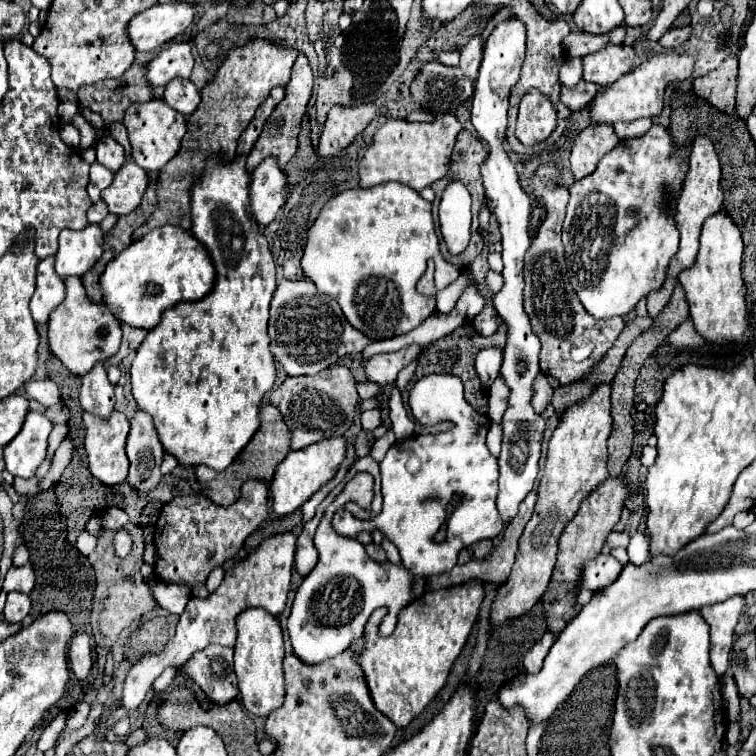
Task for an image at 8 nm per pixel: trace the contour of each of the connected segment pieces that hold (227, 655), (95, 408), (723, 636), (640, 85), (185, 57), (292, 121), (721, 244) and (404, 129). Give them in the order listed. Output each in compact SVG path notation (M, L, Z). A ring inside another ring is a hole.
M209 646L189 658L181 672L195 680L215 704L229 704L237 698L237 676L233 672L233 648Z
M97 364L91 372L85 374L85 378L81 378L81 382L83 382L79 390L81 408L93 416L107 420L115 410L115 394L113 384L107 378L105 366Z
M743 596L729 598L721 604L705 606L699 612L703 612L703 620L709 624L711 632L711 666L717 676L723 676L729 666L729 652L733 646L733 628L739 620L739 614L743 612Z
M661 52L661 54L651 54L643 64L621 76L617 82L601 90L595 100L591 102L591 120L593 122L607 122L615 124L619 120L623 122L633 122L639 118L655 118L663 110L663 94L669 82L677 80L687 80L693 74L693 64L695 58L687 54L677 54L677 52Z
M177 42L163 48L151 62L147 70L149 82L159 88L173 78L189 78L193 70L193 54L189 42Z
M297 56L295 64L293 64L293 70L291 70L291 80L285 84L285 98L279 102L279 106L273 110L273 114L269 116L269 120L265 122L263 126L263 132L257 140L257 144L253 146L251 154L247 156L247 172L251 174L265 158L269 156L275 156L281 164L281 168L287 166L287 162L295 156L295 150L297 150L297 134L299 134L299 128L301 128L301 120L305 116L305 110L307 110L307 102L311 98L311 90L313 90L313 74L311 74L311 68L309 68L309 62L305 60L305 56Z
M719 212L717 216L705 222L705 228L701 232L701 248L699 248L697 262L693 264L693 268L687 268L679 276L679 282L685 288L685 294L689 300L691 320L697 334L717 346L731 344L731 342L741 344L743 334L747 330L745 284L741 278L741 254L743 254L743 242L741 242L739 228L729 216Z
M439 116L435 122L413 124L407 120L389 120L373 136L373 144L367 148L359 162L361 188L371 188L381 182L397 180L409 188L421 192L435 180L443 178L449 170L455 138L461 132L461 122L455 116Z

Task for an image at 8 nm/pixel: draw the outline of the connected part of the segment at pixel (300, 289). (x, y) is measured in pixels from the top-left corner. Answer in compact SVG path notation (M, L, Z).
M309 278L281 280L277 284L271 302L269 338L275 360L285 368L289 376L301 376L301 374L313 376L329 366L335 366L339 360L347 356L361 354L367 344L375 342L373 338L353 328L345 320L337 300L321 296Z

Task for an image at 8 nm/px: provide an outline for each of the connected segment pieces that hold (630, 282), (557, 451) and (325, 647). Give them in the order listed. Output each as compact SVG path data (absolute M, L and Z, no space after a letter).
M653 124L647 134L621 140L601 158L593 174L569 188L571 198L563 222L567 274L593 318L625 316L641 298L663 286L669 260L679 246L675 206L687 170L689 146L673 144L669 130Z
M601 384L581 404L575 404L559 420L553 438L549 440L549 454L545 460L543 478L537 488L537 502L531 520L527 522L521 538L517 560L509 578L501 584L491 604L491 626L505 624L527 614L547 590L551 572L555 568L555 556L559 550L559 536L567 522L577 514L579 504L607 478L607 438L611 432L611 386Z
M357 474L347 482L343 494L325 510L323 520L315 534L315 546L319 550L319 562L309 576L297 588L291 616L287 622L289 640L293 652L305 664L321 664L349 648L349 644L363 636L365 622L379 606L387 606L391 614L399 614L413 600L413 574L403 566L391 562L375 562L367 556L361 542L355 538L337 536L332 517L345 502L355 502L367 508L373 500L373 478L369 474Z

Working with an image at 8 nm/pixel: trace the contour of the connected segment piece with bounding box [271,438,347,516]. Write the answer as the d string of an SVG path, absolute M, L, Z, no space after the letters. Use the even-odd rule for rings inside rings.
M343 438L325 440L325 444L315 444L313 448L289 452L289 456L277 468L275 478L271 482L273 512L277 516L289 516L295 510L299 510L323 484L327 484L329 480L335 478L341 462L345 460L345 454L347 454L347 446L345 446Z

